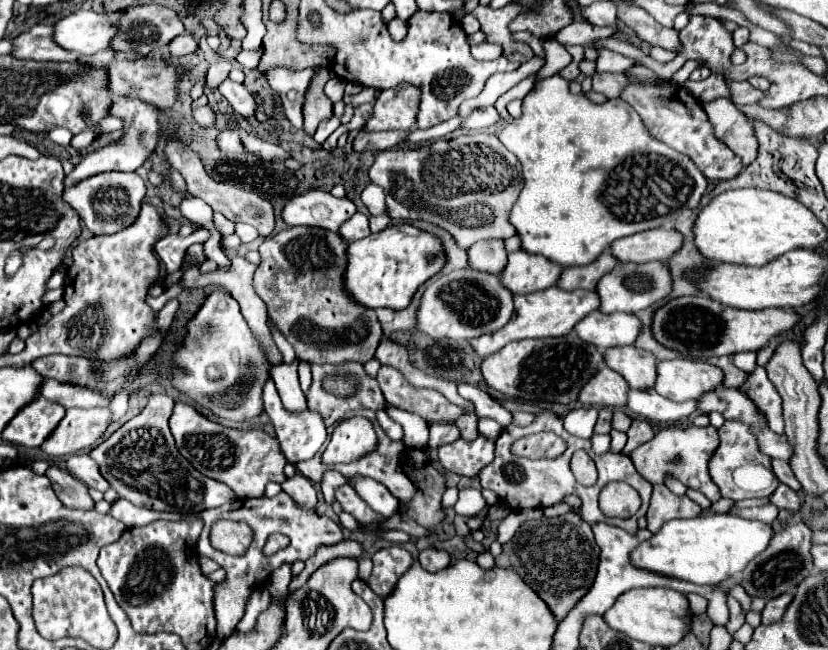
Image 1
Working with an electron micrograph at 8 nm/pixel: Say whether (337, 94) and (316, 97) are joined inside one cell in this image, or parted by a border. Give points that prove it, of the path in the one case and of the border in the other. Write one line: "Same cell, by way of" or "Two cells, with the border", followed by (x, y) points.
Two cells, with the border (334, 103), (326, 97), (324, 87), (336, 75)

